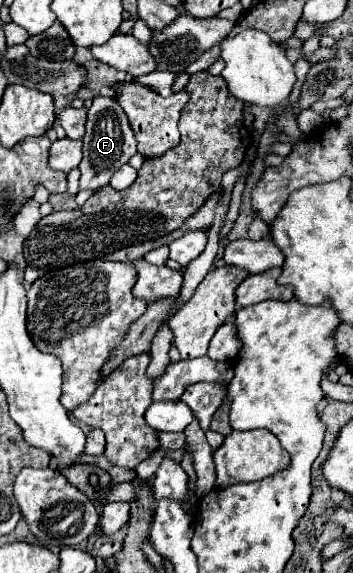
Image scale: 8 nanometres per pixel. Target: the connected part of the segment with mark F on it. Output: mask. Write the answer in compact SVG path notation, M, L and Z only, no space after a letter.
M95 97L87 115L87 133L83 137L83 161L81 169L81 189L97 189L109 185L113 173L123 167L137 153L137 139L129 125L129 119L115 99Z

